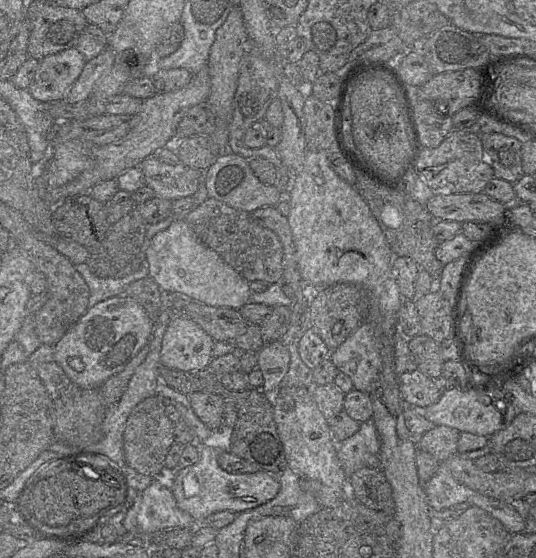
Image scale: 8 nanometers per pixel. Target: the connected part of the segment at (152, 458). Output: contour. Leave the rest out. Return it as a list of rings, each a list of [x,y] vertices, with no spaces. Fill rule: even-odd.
[[[151,396],[138,403],[126,421],[123,433],[123,453],[126,464],[138,473],[152,478],[165,478],[165,457],[173,440],[174,423],[165,414],[165,405]]]

